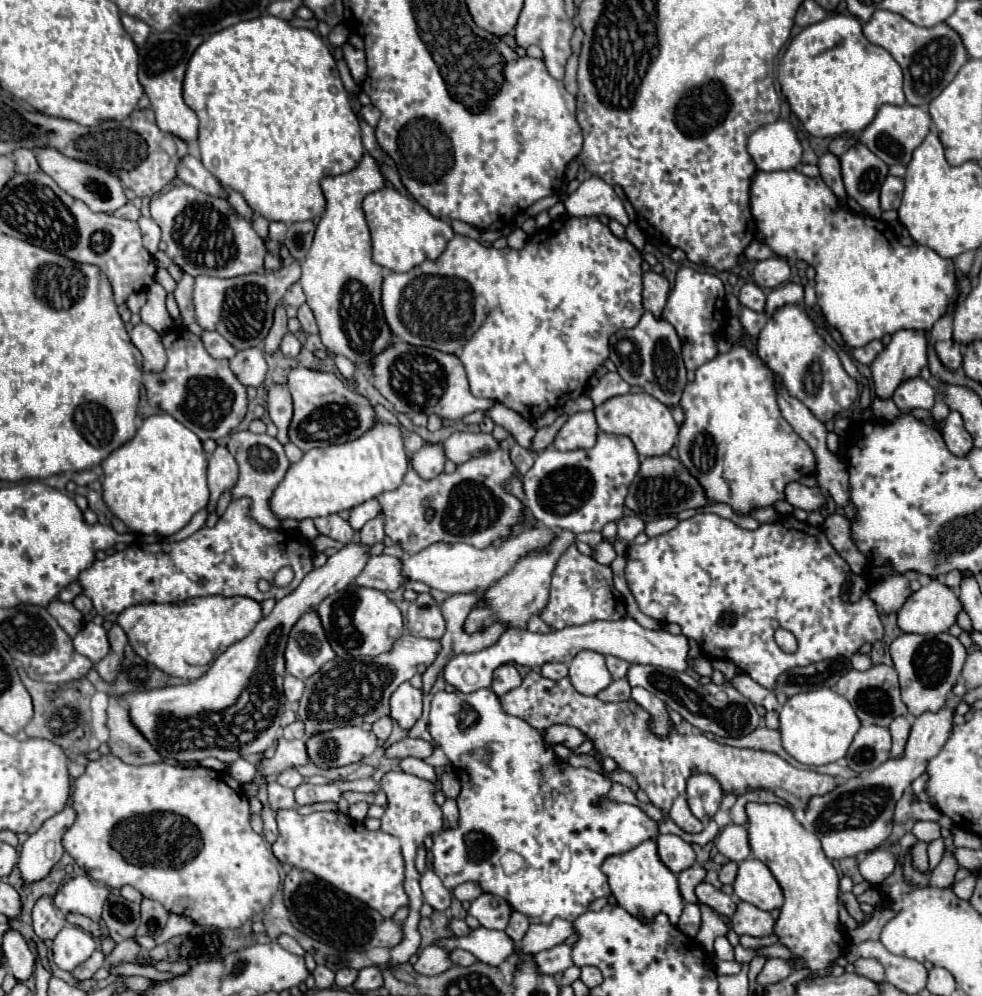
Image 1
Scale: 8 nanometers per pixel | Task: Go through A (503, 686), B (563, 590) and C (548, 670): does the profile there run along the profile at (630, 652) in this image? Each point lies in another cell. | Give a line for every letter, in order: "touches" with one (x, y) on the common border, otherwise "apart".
A: touches (497, 669)
B: touches (588, 623)
C: touches (553, 662)

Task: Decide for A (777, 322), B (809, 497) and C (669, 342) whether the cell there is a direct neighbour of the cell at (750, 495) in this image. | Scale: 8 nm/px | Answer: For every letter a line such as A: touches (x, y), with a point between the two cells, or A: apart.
A: touches (766, 364)
B: touches (786, 485)
C: touches (681, 393)

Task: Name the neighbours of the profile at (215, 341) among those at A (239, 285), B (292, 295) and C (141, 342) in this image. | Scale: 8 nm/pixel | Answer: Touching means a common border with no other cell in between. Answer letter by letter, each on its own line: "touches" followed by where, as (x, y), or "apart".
A: touches (222, 337)
B: apart
C: apart

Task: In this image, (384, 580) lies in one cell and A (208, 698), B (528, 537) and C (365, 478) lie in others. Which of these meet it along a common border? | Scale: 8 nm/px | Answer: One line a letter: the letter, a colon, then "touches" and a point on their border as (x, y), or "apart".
A: touches (363, 567)
B: touches (402, 573)
C: apart

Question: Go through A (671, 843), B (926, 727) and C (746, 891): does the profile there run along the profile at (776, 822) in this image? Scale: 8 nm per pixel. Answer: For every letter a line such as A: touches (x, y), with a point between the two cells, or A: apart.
A: apart
B: touches (816, 837)
C: touches (772, 875)

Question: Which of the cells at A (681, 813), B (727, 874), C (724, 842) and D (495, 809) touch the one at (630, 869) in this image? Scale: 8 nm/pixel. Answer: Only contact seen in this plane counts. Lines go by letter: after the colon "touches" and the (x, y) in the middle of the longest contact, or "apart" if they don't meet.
A: apart
B: apart
C: apart
D: touches (615, 855)

